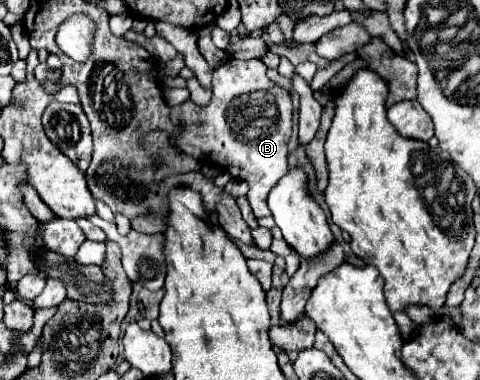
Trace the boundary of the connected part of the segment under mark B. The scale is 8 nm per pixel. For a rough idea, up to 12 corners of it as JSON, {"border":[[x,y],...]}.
{"border":[[232,59],[212,101],[168,89],[186,155],[250,185],[258,219],[288,173],[290,95],[280,59]]}

